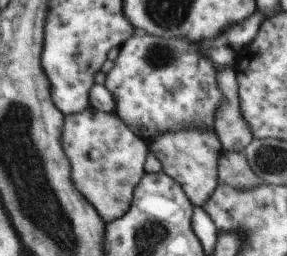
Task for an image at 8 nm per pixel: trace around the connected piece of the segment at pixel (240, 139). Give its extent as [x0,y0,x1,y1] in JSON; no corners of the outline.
[212,67,252,152]

